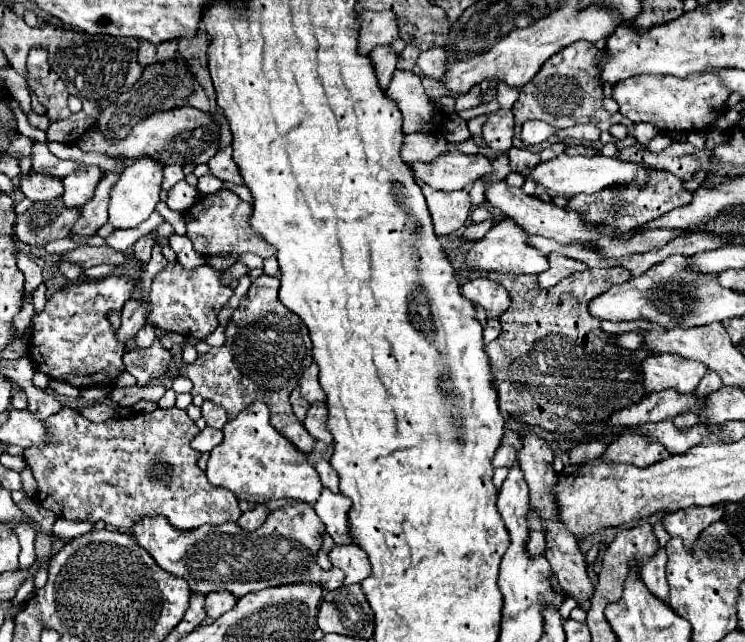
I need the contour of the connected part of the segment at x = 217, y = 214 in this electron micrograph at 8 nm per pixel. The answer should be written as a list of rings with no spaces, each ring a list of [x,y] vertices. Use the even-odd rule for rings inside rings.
[[[231,190],[199,196],[199,200],[183,214],[187,224],[187,236],[201,256],[225,256],[225,254],[247,254],[247,252],[259,254],[261,258],[275,256],[277,252],[273,250],[273,246],[269,246],[259,234],[251,230],[249,226],[251,212],[253,208]]]

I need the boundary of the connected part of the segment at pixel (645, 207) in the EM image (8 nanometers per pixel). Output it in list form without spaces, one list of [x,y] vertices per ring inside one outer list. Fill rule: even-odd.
[[[651,170],[649,172],[649,182],[645,188],[639,188],[635,182],[627,184],[627,186],[617,186],[617,188],[609,188],[609,190],[601,190],[597,194],[577,194],[569,200],[567,208],[575,210],[577,214],[581,214],[581,218],[585,218],[587,226],[605,226],[605,228],[613,228],[619,232],[629,232],[633,228],[641,228],[647,222],[679,208],[679,206],[687,206],[691,202],[691,192],[687,192],[683,188],[683,180],[665,172],[665,170]]]

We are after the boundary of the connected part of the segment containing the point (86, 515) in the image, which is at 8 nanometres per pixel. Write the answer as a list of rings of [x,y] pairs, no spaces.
[[[63,408],[49,416],[45,426],[51,436],[47,446],[25,448],[23,458],[39,484],[37,504],[55,512],[57,518],[103,522],[129,530],[145,516],[165,516],[173,528],[187,532],[203,524],[237,522],[241,516],[237,498],[209,484],[197,466],[201,454],[193,452],[189,442],[199,428],[185,410],[157,408],[149,414],[93,424],[79,412]]]

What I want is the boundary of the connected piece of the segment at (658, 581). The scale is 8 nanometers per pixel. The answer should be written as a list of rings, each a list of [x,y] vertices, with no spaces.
[[[659,548],[641,566],[641,578],[643,578],[645,586],[657,598],[661,598],[663,602],[667,602],[667,596],[669,596],[669,586],[667,586],[667,578],[665,578],[665,566],[667,566],[667,552],[665,552],[665,548]]]

